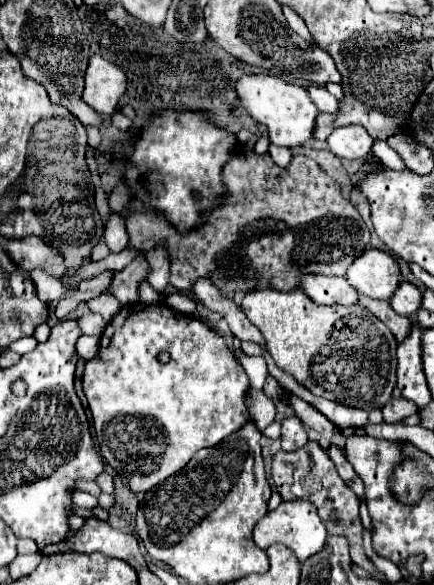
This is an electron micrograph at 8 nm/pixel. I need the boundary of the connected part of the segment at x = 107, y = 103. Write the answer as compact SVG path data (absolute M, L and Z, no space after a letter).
M93 55L85 73L85 91L81 99L97 113L109 117L117 109L125 93L125 85L125 73L115 63Z

